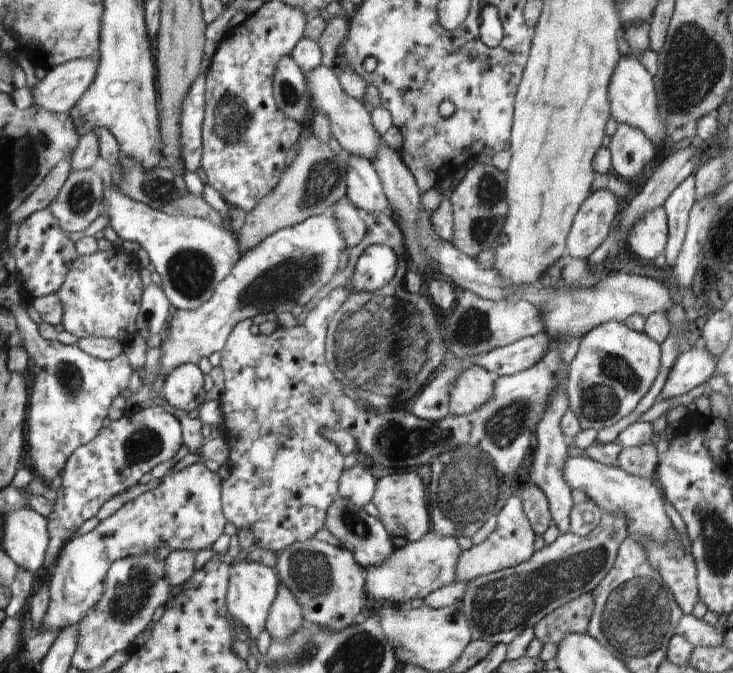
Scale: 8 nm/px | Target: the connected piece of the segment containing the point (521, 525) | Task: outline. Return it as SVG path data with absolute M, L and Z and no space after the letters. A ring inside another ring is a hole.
M520 495L511 496L497 516L494 532L484 542L461 551L454 580L455 582L467 582L479 576L522 564L530 560L530 556L534 554L534 542L536 542L536 533L524 514L521 497Z

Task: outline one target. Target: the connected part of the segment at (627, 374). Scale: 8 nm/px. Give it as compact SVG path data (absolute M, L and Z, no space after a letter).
M618 321L604 322L589 330L580 340L574 360L568 365L566 396L569 408L576 414L580 426L602 430L628 416L658 376L661 345L646 333L630 330Z

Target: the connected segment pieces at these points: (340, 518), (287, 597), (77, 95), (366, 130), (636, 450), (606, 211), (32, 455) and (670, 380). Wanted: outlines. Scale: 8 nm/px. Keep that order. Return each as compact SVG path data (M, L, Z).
M337 496L327 510L325 527L340 540L341 547L354 555L354 560L364 569L380 566L395 547L392 544L391 536L386 532L384 524L373 517L364 508L358 508L350 500Z
M280 582L276 600L270 606L270 614L266 618L266 630L271 638L278 640L288 640L288 636L302 626L302 609L296 600L294 594L288 587Z
M98 57L86 58L86 60L71 60L56 66L56 68L49 69L46 76L31 88L33 104L50 112L68 113L70 108L74 108L74 104L84 96L88 86L94 82L96 68L98 68Z
M321 64L312 72L304 74L304 78L310 94L311 115L322 110L330 123L332 136L338 140L342 150L348 154L356 154L356 156L364 156L366 160L372 160L380 146L381 135L376 132L372 124L371 112L364 108L364 104L360 104L358 100L354 100L342 90L336 70Z
M651 442L638 447L621 448L617 466L628 474L652 479L659 463L658 452Z
M608 190L591 191L582 202L572 223L566 253L587 261L589 256L608 238L614 220L618 219L618 199Z
M16 302L10 318L19 331L21 345L28 352L29 360L34 360L28 466L37 478L50 483L63 470L76 448L98 436L112 400L127 394L133 370L124 353L112 360L100 360L80 350L77 345L64 345L57 340L42 338L38 333L39 324L28 316L26 307L24 302Z
M700 337L694 346L677 356L658 401L680 397L699 384L706 384L716 372L716 358L708 354Z

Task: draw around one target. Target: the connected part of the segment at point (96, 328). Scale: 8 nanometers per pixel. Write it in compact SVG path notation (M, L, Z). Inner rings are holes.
M117 244L111 250L78 255L57 292L62 308L64 330L78 338L103 337L128 346L138 335L136 320L145 287L142 284L135 256L127 255Z

